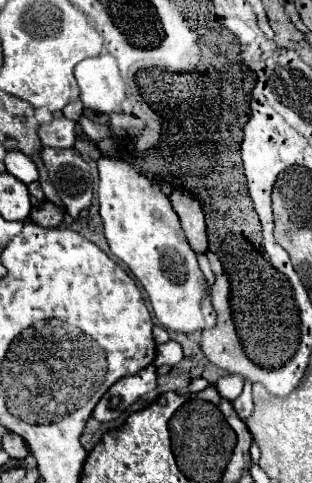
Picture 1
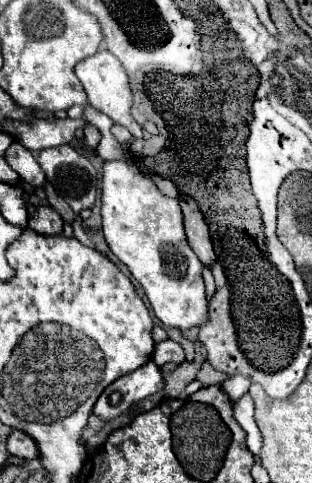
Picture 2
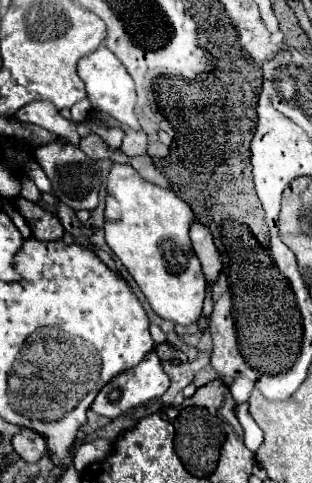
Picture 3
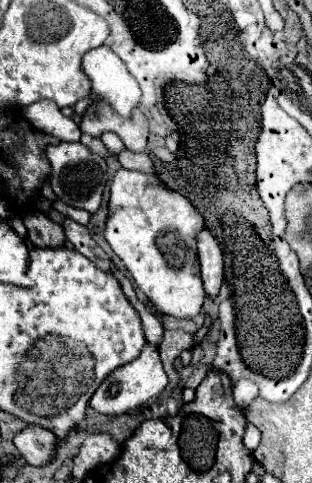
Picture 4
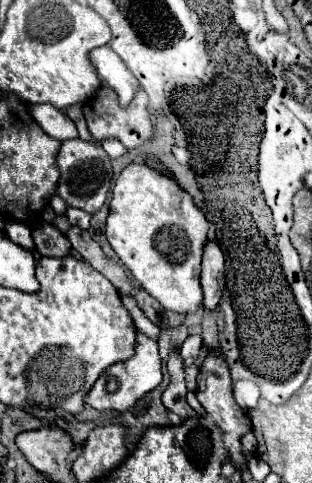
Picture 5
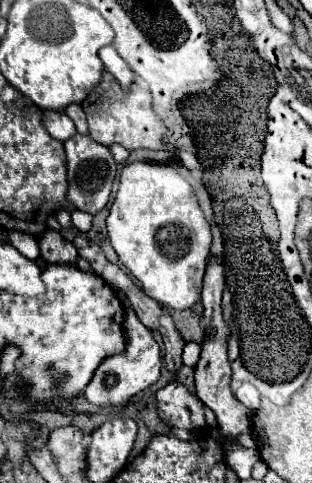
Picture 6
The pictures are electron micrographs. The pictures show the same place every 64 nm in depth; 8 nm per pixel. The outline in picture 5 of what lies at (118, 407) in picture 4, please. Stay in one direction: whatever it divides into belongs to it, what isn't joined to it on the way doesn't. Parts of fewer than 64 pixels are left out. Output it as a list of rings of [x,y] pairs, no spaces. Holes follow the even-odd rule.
[[[136,330],[134,354],[128,360],[122,360],[122,362],[116,362],[112,366],[108,366],[98,376],[94,386],[88,390],[88,396],[84,398],[84,402],[90,404],[96,410],[124,412],[124,410],[132,408],[138,398],[142,398],[146,392],[150,392],[152,388],[156,388],[162,382],[162,370],[160,368],[162,368],[162,360],[160,360],[160,354],[158,354],[156,340],[152,340],[144,332]]]

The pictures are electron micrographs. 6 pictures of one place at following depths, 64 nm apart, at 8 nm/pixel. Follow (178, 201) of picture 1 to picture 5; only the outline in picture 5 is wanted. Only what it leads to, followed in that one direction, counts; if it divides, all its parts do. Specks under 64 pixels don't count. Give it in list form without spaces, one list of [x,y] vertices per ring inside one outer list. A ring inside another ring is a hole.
[[[208,242],[202,256],[202,290],[204,290],[204,308],[214,310],[220,302],[224,290],[224,254],[222,250]]]

